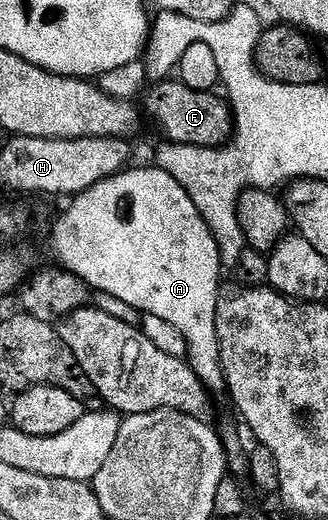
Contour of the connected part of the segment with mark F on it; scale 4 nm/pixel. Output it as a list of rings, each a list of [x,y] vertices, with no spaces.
[[[166,78],[155,83],[155,88],[150,93],[147,91],[146,112],[150,115],[150,120],[163,132],[165,139],[171,144],[191,144],[197,148],[218,148],[227,143],[232,135],[232,113],[221,95],[214,96],[213,91],[197,92],[174,78]]]

